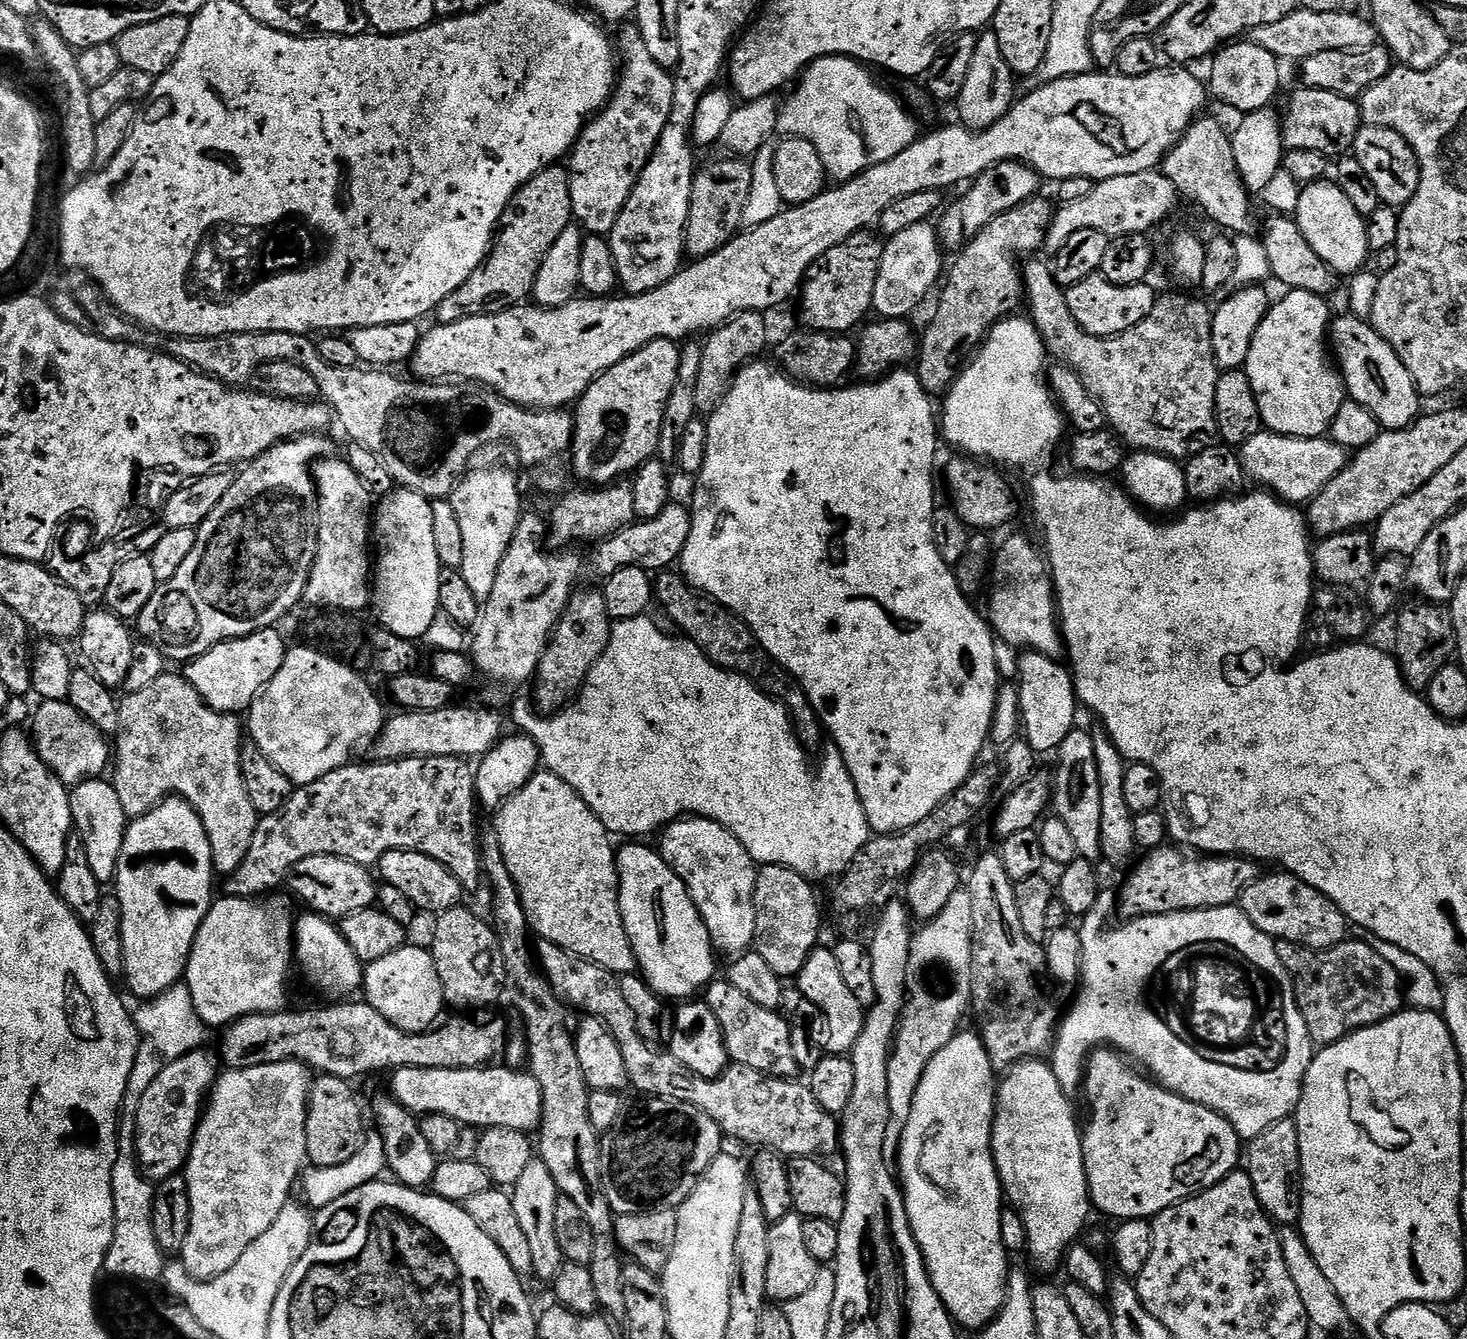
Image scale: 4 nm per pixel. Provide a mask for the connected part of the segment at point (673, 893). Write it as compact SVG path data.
M628 842L616 854L616 872L620 875L620 913L632 953L636 959L639 975L655 990L661 998L669 996L672 1002L684 1002L696 991L707 989L716 972L718 953L710 938L710 930L706 930L706 922L702 922L702 914L698 914L698 906L690 898L682 878L674 874L674 870L655 847L647 848L644 842Z

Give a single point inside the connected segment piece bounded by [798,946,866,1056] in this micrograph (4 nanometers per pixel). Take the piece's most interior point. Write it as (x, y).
(821, 983)

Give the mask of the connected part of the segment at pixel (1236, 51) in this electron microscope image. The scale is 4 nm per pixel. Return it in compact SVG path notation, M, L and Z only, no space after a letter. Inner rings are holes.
M1229 42L1211 57L1212 69L1206 75L1211 95L1239 114L1257 112L1269 107L1280 88L1281 61L1270 50L1251 42ZM1216 95L1216 96L1215 96Z

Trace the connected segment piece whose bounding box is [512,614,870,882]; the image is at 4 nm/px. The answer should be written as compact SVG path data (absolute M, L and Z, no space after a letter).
M645 614L638 618L630 618L629 620L618 620L612 625L612 633L610 634L610 642L606 646L606 650L602 654L602 658L598 658L598 662L594 662L594 666L590 670L590 674L584 680L584 686L576 693L574 699L563 710L549 715L547 718L541 718L531 707L527 708L526 705L520 704L513 710L512 716L516 719L517 729L523 730L527 735L531 736L537 746L540 748L540 754L542 757L542 764L547 771L552 772L558 778L562 778L562 782L566 782L576 791L580 797L586 802L586 806L590 806L590 810L594 810L596 817L602 822L602 826L606 826L606 830L609 834L617 834L621 832L622 835L628 836L624 838L648 838L653 834L659 833L661 829L672 823L674 820L678 820L687 816L705 816L707 820L713 820L718 822L722 826L726 826L726 830L730 830L730 834L734 834L734 838L738 838L738 842L742 842L742 846L746 846L746 850L750 854L750 858L755 860L757 865L762 864L777 864L778 866L786 866L790 870L794 870L798 874L802 874L808 881L817 882L816 880L828 880L839 877L843 873L844 869L851 864L854 854L858 854L858 850L862 850L862 846L866 846L870 835L870 829L868 827L868 819L866 818L866 810L862 806L862 802L858 798L858 790L854 786L854 778L850 778L850 770L846 766L846 762L842 758L842 754L836 747L828 746L828 749L824 752L824 757L820 760L820 765L816 769L812 769L812 764L808 761L805 745L801 744L799 735L794 727L793 717L779 704L776 700L771 700L764 692L759 692L754 685L751 684L747 675L739 672L729 672L726 668L719 668L714 662L710 662L710 658L706 658L704 651L700 649L692 640L687 638L681 638L679 635L667 636L654 621L651 620L651 615Z

